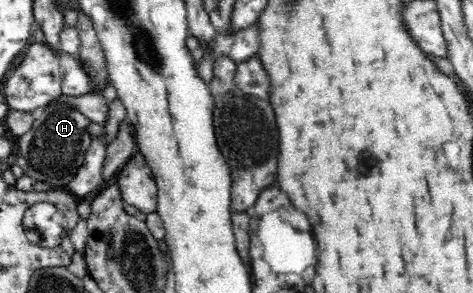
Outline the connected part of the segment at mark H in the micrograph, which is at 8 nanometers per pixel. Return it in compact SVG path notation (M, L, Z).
M56 102L34 110L32 114L35 118L32 129L17 140L19 153L28 162L25 175L30 176L35 182L42 181L53 189L63 189L83 166L86 151L93 137L88 132L88 125L93 121L84 116L80 110Z

